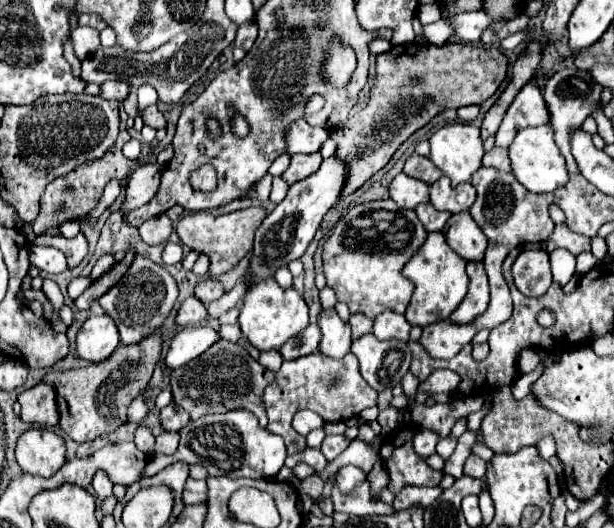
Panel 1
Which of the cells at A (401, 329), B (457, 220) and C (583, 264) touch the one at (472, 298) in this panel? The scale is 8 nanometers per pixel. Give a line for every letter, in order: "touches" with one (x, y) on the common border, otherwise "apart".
A: apart
B: touches (474, 260)
C: apart

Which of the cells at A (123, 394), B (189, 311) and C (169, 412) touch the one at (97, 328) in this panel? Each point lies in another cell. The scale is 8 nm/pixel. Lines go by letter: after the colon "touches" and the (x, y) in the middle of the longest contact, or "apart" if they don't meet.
A: touches (106, 358)
B: apart
C: apart

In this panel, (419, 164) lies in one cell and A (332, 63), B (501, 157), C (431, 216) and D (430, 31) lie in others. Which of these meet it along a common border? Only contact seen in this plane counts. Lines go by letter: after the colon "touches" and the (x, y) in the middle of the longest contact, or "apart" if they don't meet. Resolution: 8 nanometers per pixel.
A: apart
B: apart
C: apart
D: apart

